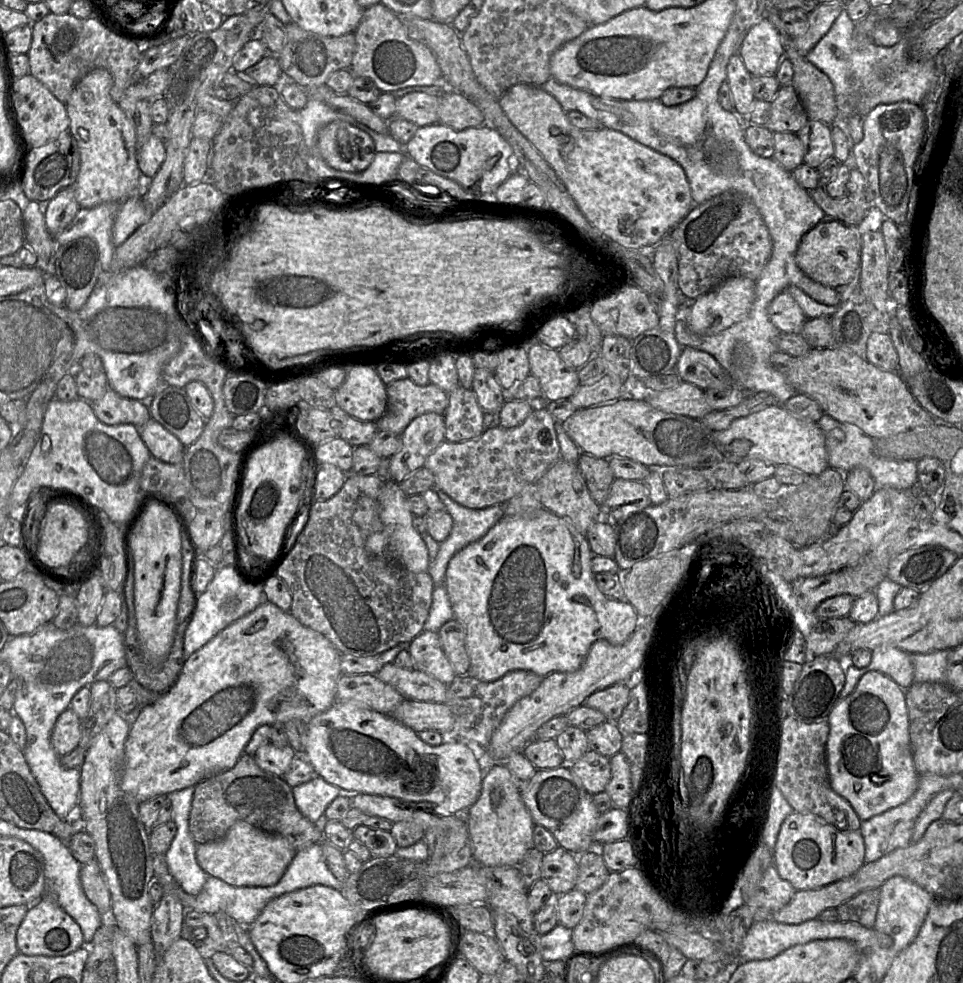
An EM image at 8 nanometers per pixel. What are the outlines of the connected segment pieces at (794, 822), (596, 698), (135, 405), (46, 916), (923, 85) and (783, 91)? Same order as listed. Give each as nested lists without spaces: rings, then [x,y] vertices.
[[[798,812],[783,821],[773,850],[778,874],[796,891],[820,888],[849,877],[864,863],[865,844],[860,830],[840,831],[818,816]]]
[[[617,683],[594,692],[584,704],[602,712],[607,721],[616,723],[628,704],[629,693],[630,683]]]
[[[110,388],[102,398],[90,403],[96,417],[106,425],[132,424],[140,428],[151,418],[147,401],[122,397]]]
[[[50,891],[28,906],[17,930],[16,943],[19,952],[25,955],[52,957],[66,956],[85,945],[80,926],[58,905]]]
[[[846,9],[842,10],[829,31],[805,56],[832,82],[839,119],[848,119],[853,114],[866,115],[879,104],[898,101],[920,104],[935,82],[935,60],[911,60],[908,56],[909,39],[904,36],[904,31],[899,42],[892,47],[871,43],[865,48],[853,48],[854,27]]]
[[[793,85],[780,86],[770,103],[770,117],[764,126],[773,133],[796,134],[807,122],[808,116]]]

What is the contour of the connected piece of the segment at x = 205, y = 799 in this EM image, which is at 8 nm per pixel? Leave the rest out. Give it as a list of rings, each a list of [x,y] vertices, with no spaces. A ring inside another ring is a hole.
[[[245,752],[234,767],[210,776],[195,785],[189,830],[197,844],[223,838],[231,826],[243,820],[265,832],[280,834],[299,851],[324,839],[321,828],[297,808],[292,787],[283,777],[264,771]]]

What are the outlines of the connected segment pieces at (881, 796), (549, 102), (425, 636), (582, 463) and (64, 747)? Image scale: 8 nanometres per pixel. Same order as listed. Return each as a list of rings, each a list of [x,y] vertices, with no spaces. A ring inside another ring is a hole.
[[[869,671],[865,673],[859,680],[853,692],[844,699],[838,699],[835,706],[828,716],[829,734],[826,742],[826,764],[828,770],[828,778],[831,788],[835,793],[846,799],[861,821],[868,820],[873,816],[879,815],[889,809],[895,808],[908,799],[916,792],[919,783],[919,774],[915,769],[912,755],[912,746],[909,735],[909,718],[906,705],[905,690],[901,688],[894,680],[887,675],[877,671]]]
[[[513,85],[498,101],[511,123],[529,140],[564,183],[588,222],[609,240],[630,249],[655,247],[693,208],[685,172],[669,156],[616,130],[604,127],[592,130],[576,128],[558,101],[540,86]]]
[[[423,630],[410,642],[407,650],[414,661],[415,669],[446,685],[457,676],[442,649],[438,632]]]
[[[581,453],[577,464],[591,497],[601,506],[607,498],[609,489],[615,479],[608,460]]]
[[[69,707],[57,718],[51,734],[51,744],[59,756],[75,749],[81,739],[81,719]]]

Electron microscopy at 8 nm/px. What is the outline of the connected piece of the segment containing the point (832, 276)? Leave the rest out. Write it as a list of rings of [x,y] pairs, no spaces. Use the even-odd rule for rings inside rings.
[[[824,217],[824,220],[811,228],[800,240],[795,253],[795,261],[797,266],[809,278],[815,282],[825,286],[835,288],[848,284],[854,277],[855,272],[860,267],[861,256],[861,238],[859,227],[850,227],[837,219],[829,219]]]

